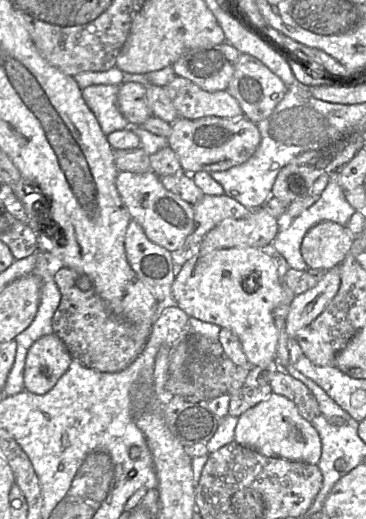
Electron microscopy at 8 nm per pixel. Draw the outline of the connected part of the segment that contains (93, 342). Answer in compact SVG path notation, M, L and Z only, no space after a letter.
M63 264L55 265L53 278L61 300L52 318L53 333L65 344L72 359L85 367L107 373L121 372L137 359L148 340L140 337L130 322L116 314L94 288L80 290L77 286L79 275L86 274Z

